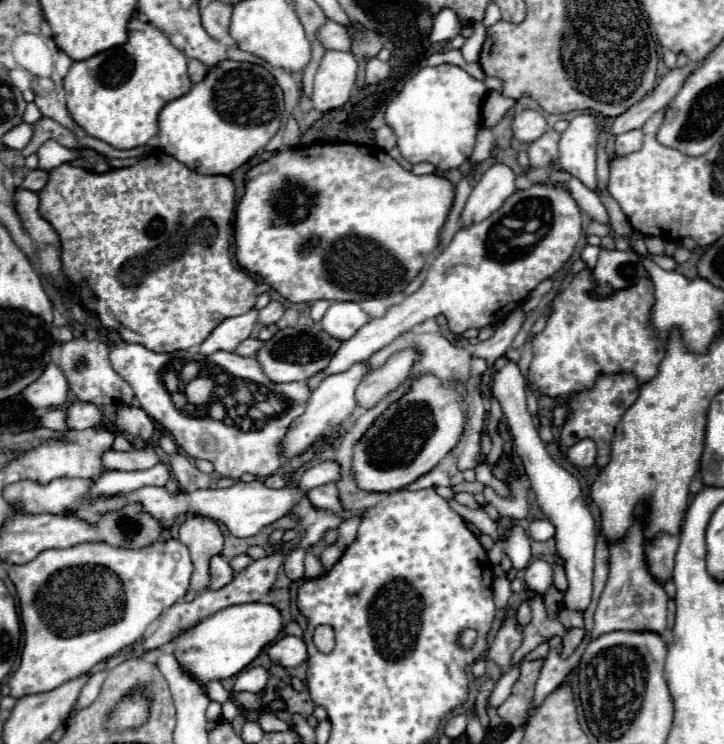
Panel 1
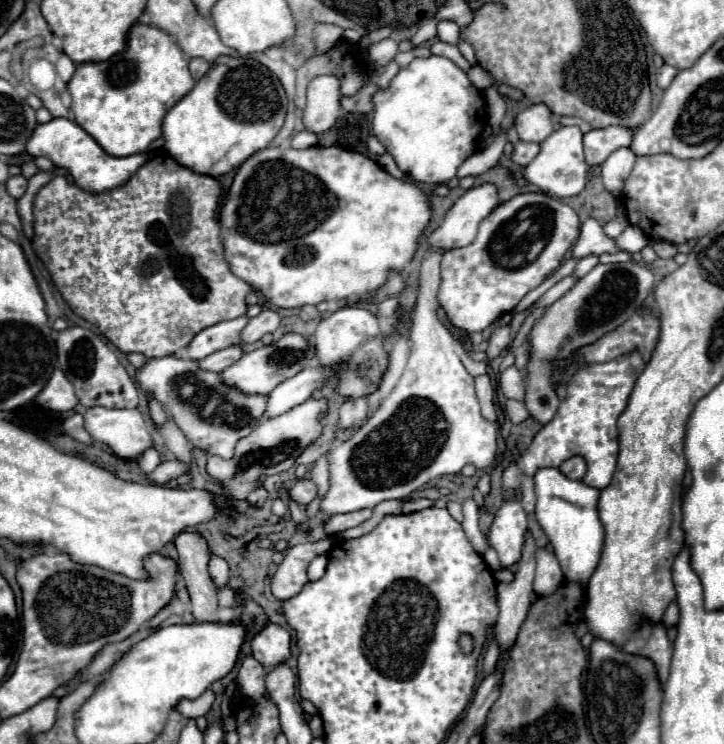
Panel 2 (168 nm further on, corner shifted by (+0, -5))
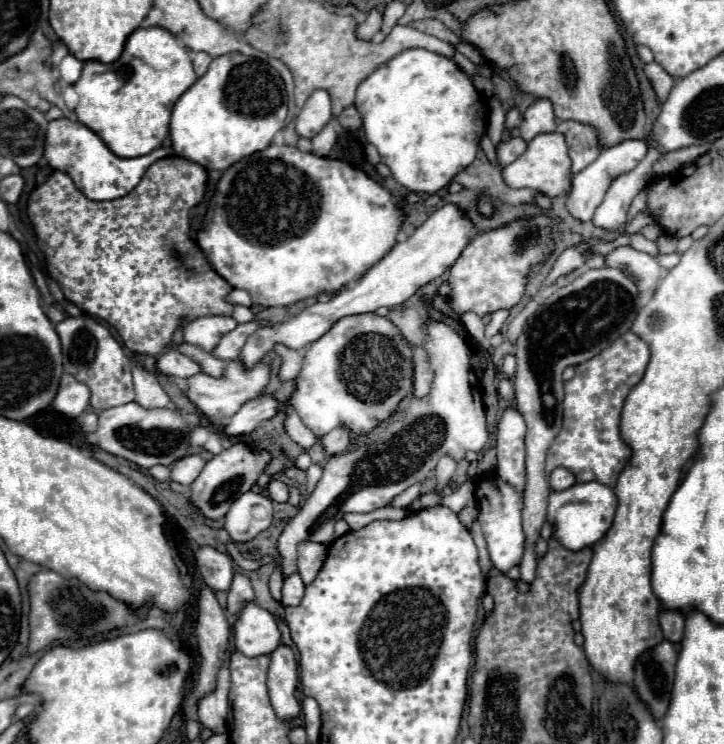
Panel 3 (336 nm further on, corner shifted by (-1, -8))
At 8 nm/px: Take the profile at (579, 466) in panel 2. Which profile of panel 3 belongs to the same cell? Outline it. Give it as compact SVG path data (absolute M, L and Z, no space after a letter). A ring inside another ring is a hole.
M556 468L550 474L550 486L554 490L566 490L566 488L570 488L574 484L576 484L576 476L568 468Z

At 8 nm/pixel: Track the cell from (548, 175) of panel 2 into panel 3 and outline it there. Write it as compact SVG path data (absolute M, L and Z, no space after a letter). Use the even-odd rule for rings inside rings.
M558 132L536 136L532 142L528 142L528 150L518 160L514 160L510 166L504 166L502 170L504 170L502 178L510 188L532 188L532 190L546 194L548 198L564 196L566 192L570 192L570 180L574 176L570 172L566 136Z

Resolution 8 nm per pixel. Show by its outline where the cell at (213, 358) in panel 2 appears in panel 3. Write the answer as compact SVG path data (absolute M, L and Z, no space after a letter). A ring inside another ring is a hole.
M168 350L164 354L158 356L158 364L156 364L158 372L168 374L168 376L176 376L176 378L190 378L202 372L202 366L192 360L190 356L178 352L178 350Z

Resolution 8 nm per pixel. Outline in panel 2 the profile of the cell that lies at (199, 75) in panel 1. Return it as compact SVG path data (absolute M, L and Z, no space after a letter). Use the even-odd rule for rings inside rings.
M195 57L195 59L191 59L191 63L189 63L189 69L191 69L195 81L199 81L209 67L211 67L211 63L205 61L205 59L201 59L201 57Z

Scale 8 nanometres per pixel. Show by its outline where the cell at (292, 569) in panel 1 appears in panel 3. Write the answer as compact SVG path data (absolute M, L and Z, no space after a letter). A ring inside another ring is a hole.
M298 572L284 578L282 586L282 606L298 606L304 596L304 582Z

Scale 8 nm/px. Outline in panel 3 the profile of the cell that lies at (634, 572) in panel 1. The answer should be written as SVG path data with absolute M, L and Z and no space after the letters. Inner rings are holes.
M664 640L652 650L642 652L634 666L634 686L658 720L668 710L674 680L674 664L676 650L672 642Z

